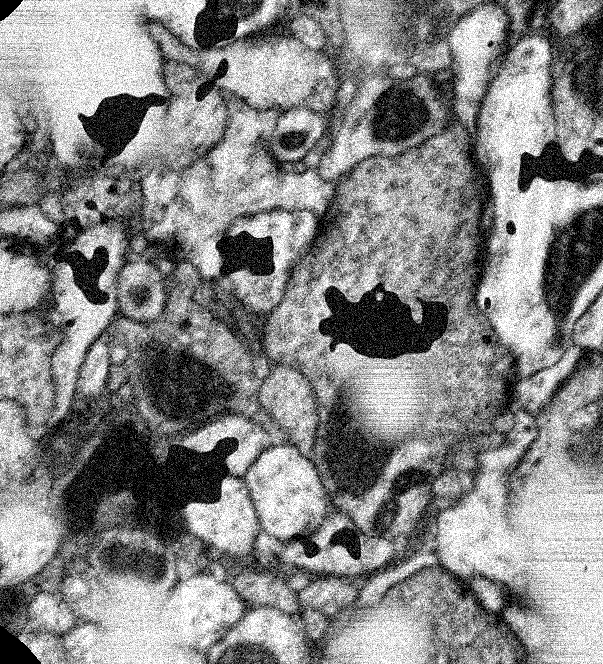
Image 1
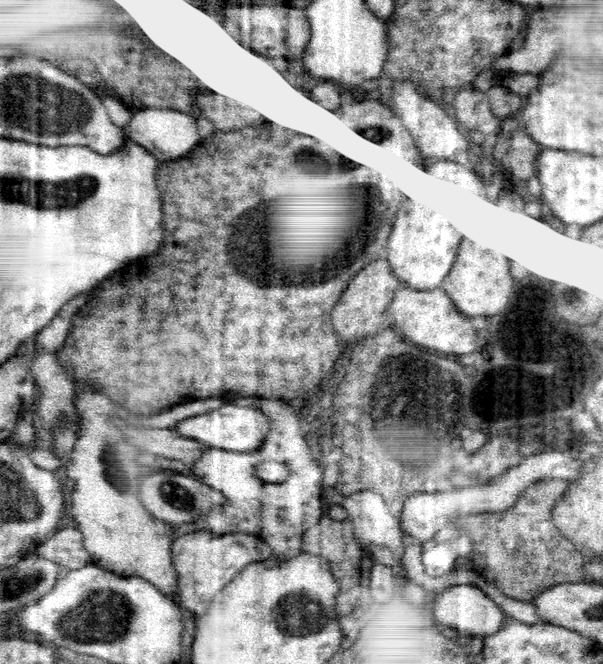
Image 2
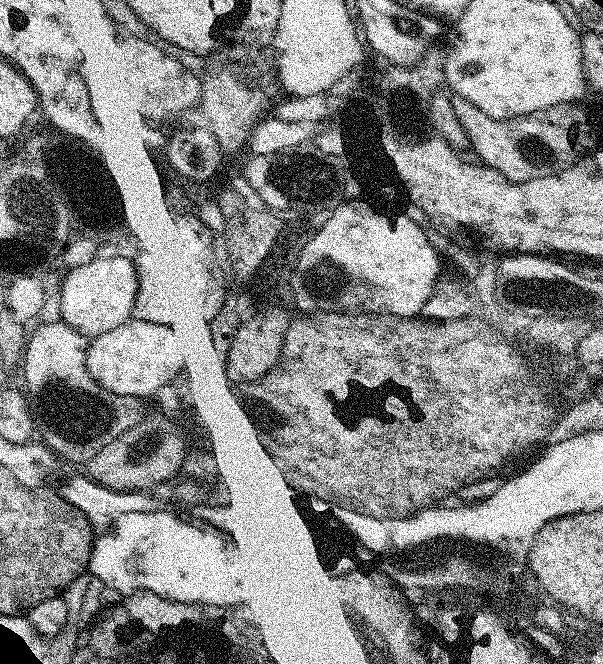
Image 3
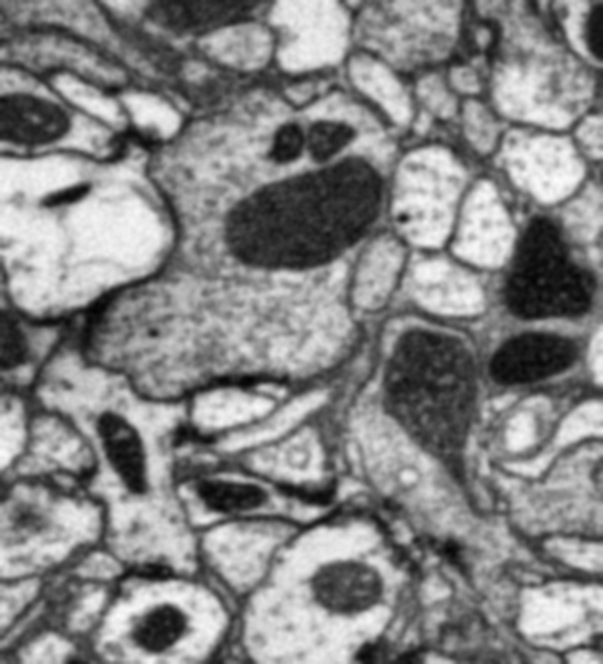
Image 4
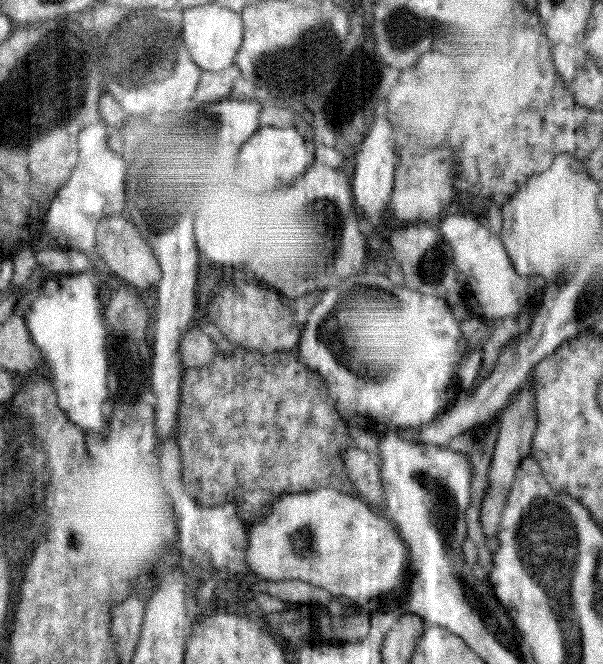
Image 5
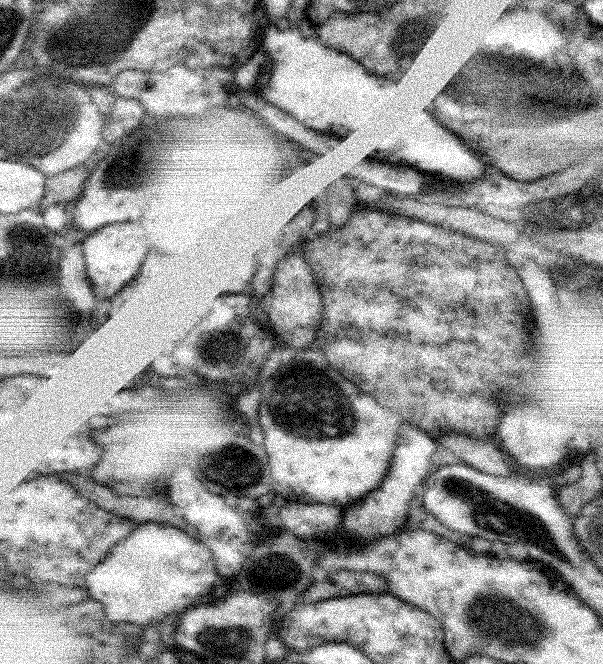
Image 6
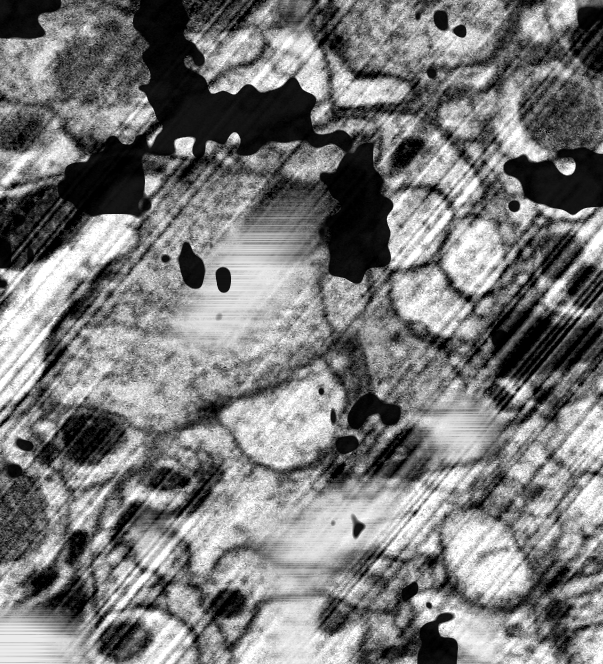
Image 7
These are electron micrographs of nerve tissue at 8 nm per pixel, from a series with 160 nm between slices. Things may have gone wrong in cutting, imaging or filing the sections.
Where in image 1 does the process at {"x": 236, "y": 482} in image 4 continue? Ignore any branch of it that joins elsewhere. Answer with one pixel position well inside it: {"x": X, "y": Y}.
{"x": 296, "y": 130}

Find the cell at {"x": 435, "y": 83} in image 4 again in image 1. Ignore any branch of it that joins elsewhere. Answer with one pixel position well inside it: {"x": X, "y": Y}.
{"x": 331, "y": 596}

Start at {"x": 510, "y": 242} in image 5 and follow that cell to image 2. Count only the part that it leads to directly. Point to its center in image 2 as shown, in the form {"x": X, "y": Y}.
{"x": 467, "y": 609}

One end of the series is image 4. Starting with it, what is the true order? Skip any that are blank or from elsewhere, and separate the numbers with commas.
4, 2, 1, 7, 3, 6, 5

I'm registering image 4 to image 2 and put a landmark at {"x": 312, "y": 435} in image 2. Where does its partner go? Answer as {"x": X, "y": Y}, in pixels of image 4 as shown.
{"x": 333, "y": 414}

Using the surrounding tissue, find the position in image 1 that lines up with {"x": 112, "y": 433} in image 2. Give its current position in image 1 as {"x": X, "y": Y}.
{"x": 363, "y": 143}

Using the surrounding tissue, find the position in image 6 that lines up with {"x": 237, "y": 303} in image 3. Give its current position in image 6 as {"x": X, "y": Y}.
{"x": 246, "y": 329}

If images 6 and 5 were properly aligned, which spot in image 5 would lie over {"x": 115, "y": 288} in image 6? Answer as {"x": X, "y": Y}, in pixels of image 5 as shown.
{"x": 300, "y": 165}

